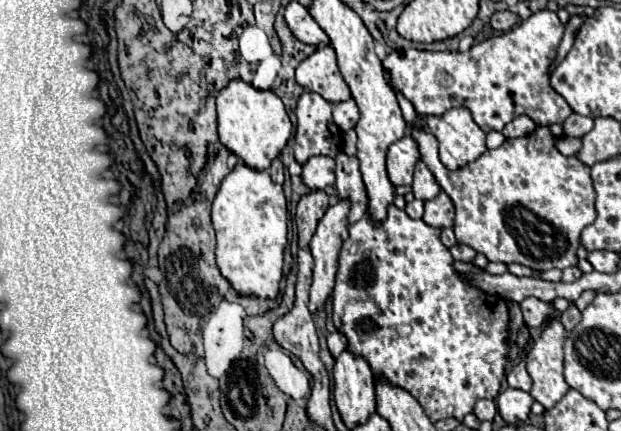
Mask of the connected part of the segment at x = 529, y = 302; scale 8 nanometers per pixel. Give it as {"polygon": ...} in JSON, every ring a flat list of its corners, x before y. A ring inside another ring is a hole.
{"polygon":[[526,298,520,304,520,308,522,308,522,314,528,314,528,326,530,328,540,328,548,320,558,320,560,318,554,304,542,302,538,298]]}

